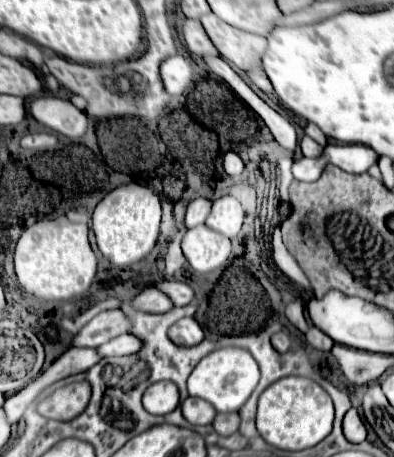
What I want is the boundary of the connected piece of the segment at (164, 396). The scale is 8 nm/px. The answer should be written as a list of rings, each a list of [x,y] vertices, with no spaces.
[[[157,381],[143,393],[143,407],[153,415],[167,415],[179,405],[179,389],[173,381]]]

